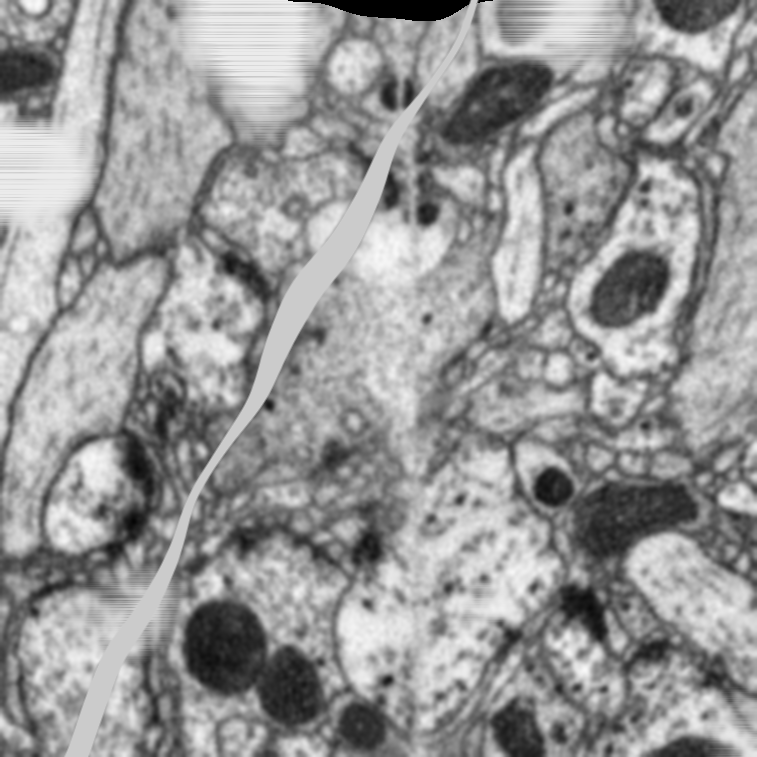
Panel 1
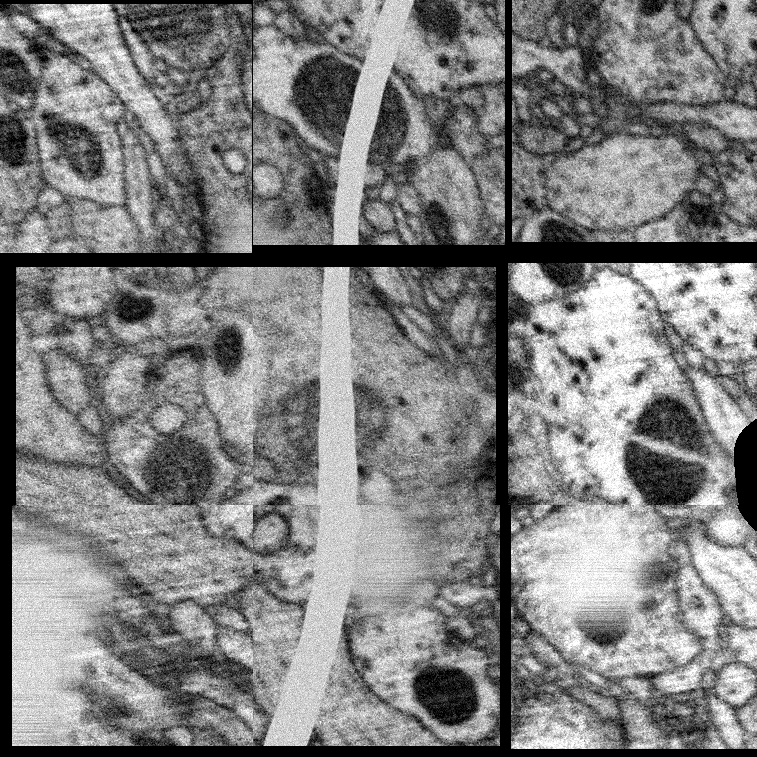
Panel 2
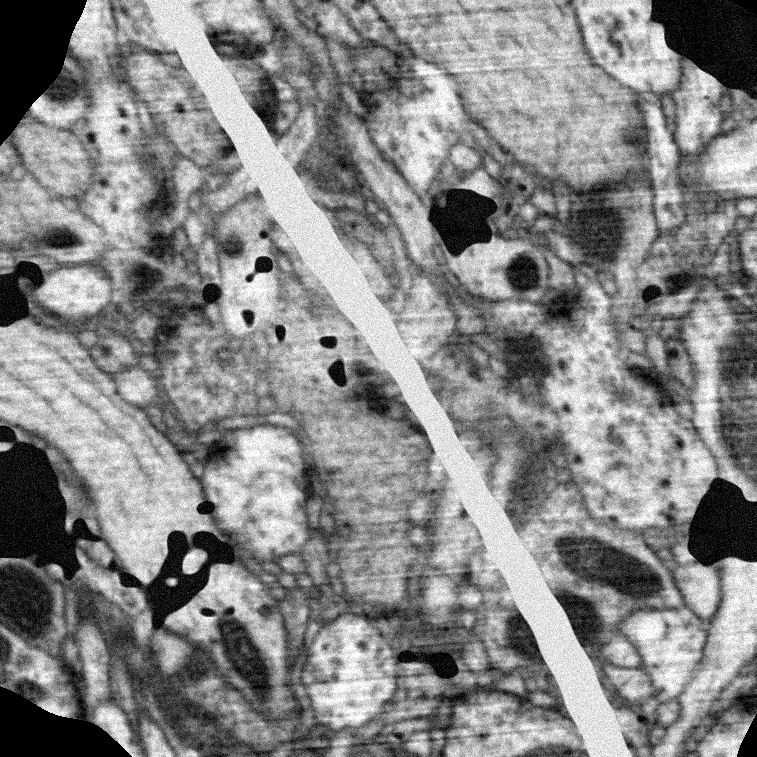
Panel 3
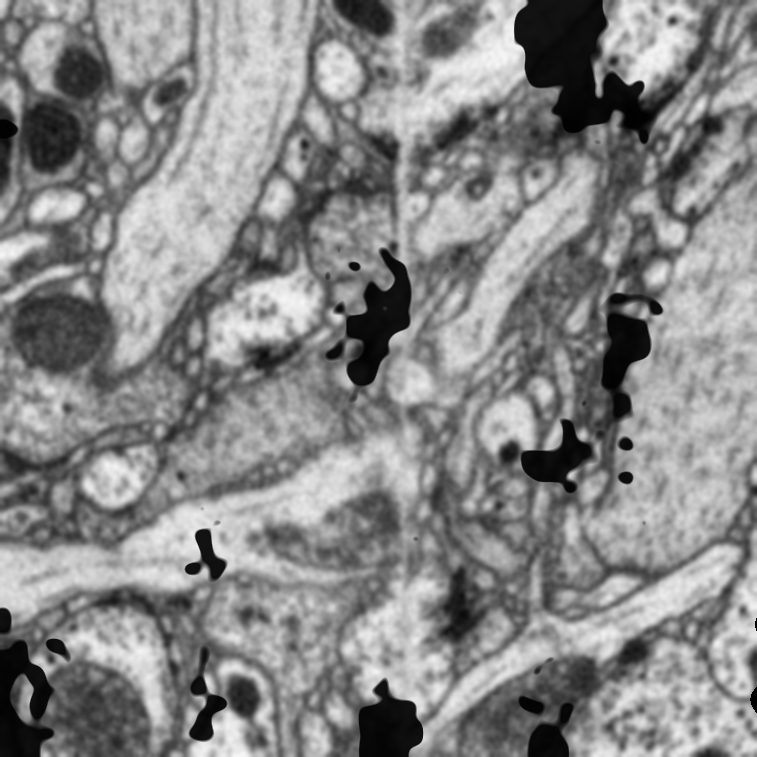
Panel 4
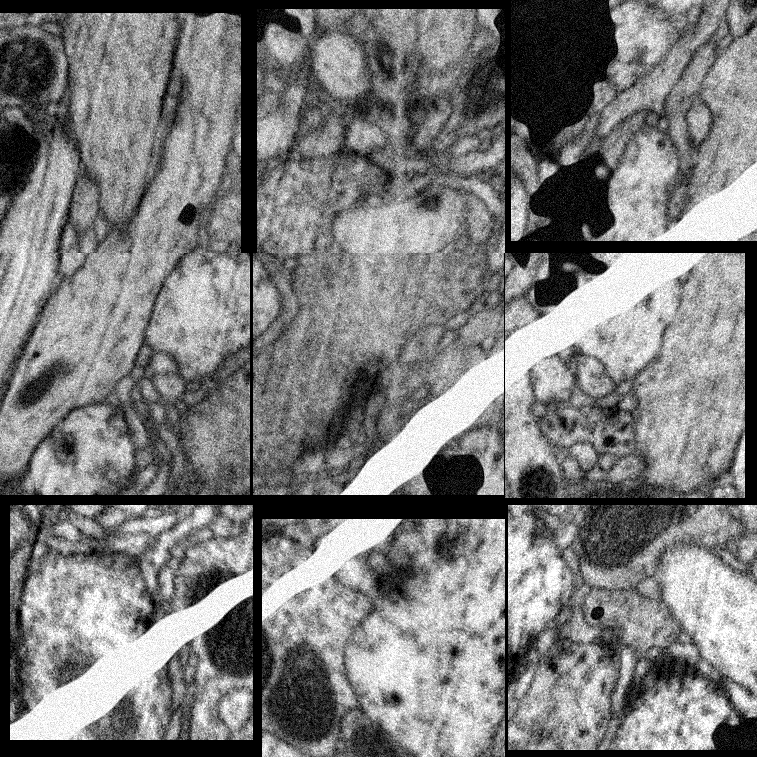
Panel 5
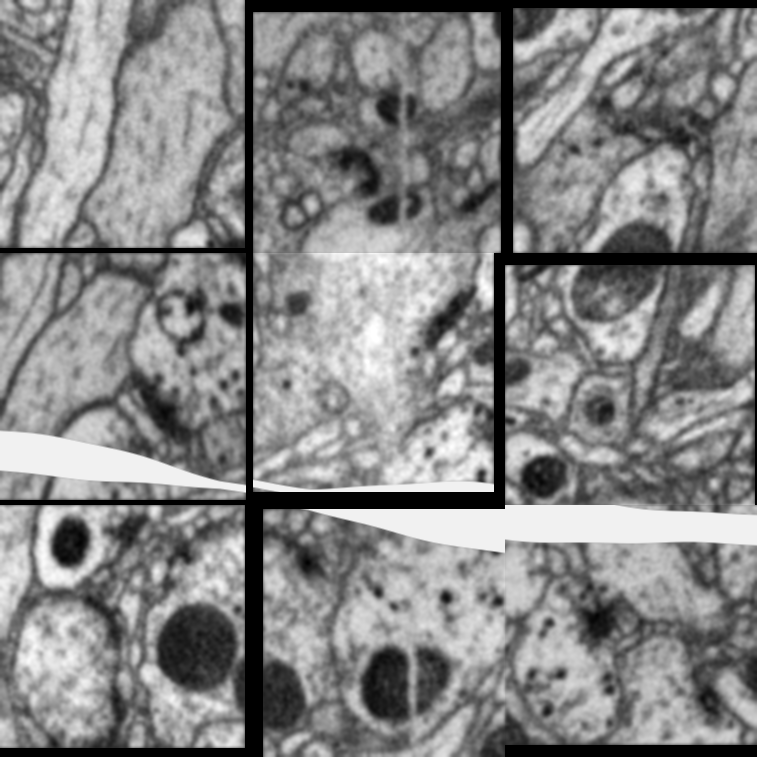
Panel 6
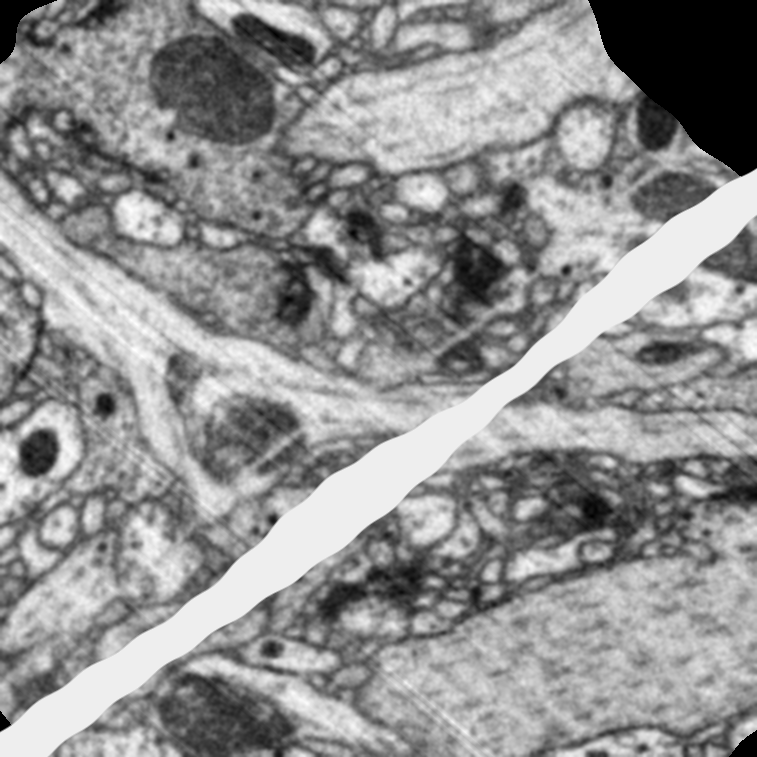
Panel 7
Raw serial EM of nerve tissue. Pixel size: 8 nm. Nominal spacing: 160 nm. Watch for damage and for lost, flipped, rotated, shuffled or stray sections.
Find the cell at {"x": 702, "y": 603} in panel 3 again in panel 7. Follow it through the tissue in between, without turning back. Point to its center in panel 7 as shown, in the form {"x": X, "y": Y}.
{"x": 60, "y": 526}

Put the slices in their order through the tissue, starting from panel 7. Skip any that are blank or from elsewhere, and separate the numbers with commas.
7, 4, 3, 5, 1, 6, 2

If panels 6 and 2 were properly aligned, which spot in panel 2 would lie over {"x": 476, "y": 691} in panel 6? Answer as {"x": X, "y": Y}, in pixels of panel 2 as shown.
{"x": 697, "y": 391}

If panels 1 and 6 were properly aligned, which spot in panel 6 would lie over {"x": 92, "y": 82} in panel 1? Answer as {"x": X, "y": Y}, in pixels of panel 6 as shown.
{"x": 89, "y": 77}

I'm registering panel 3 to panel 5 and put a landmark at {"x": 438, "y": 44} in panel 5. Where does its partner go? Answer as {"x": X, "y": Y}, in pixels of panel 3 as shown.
{"x": 93, "y": 190}

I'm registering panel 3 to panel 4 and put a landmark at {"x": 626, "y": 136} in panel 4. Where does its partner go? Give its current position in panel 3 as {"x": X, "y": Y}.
{"x": 273, "y": 45}

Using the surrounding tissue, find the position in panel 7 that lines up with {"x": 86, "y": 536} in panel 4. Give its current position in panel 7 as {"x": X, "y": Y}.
{"x": 59, "y": 228}

